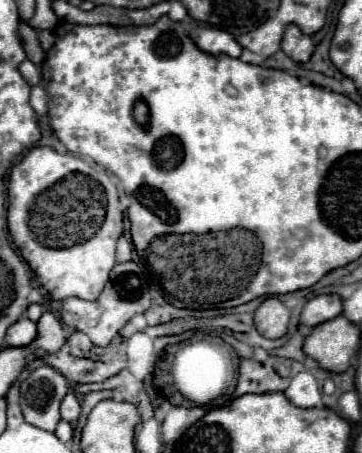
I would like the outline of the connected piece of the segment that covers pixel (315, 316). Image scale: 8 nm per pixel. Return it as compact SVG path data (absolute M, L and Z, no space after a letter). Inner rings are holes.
M318 295L306 303L300 315L300 323L316 327L328 319L334 319L342 313L342 299L338 295Z

